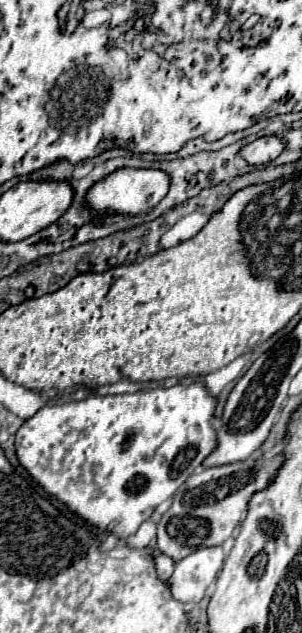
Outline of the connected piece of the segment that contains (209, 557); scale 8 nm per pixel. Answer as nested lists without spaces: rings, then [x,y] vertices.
[[[202,547],[192,555],[176,563],[176,571],[168,583],[174,599],[182,603],[202,601],[208,585],[216,579],[218,571],[224,565],[222,547]]]

